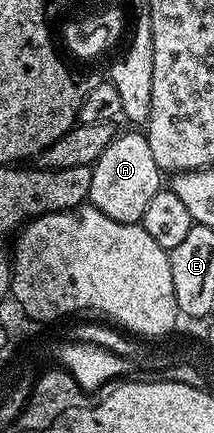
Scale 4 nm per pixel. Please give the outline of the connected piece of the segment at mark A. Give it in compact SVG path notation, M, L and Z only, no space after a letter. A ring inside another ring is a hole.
M140 131L132 132L136 133L117 132L106 151L98 155L95 165L91 166L88 201L98 211L102 211L102 215L110 215L110 219L118 223L135 225L143 222L150 199L154 199L154 195L162 187L162 170L158 163L154 163L147 136Z

